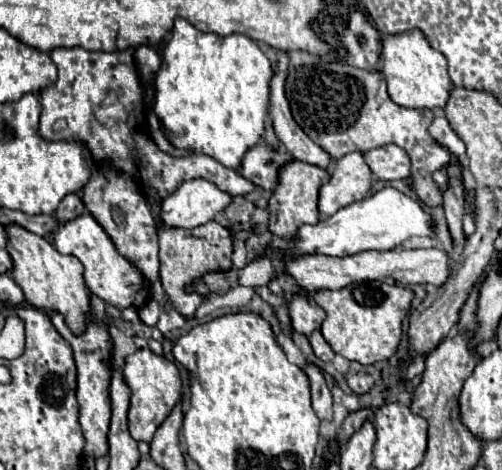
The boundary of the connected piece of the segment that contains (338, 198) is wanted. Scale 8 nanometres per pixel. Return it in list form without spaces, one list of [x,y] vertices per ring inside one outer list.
[[[348,153],[336,161],[330,181],[320,189],[320,213],[332,215],[338,209],[362,201],[372,187],[372,171],[362,153]]]

